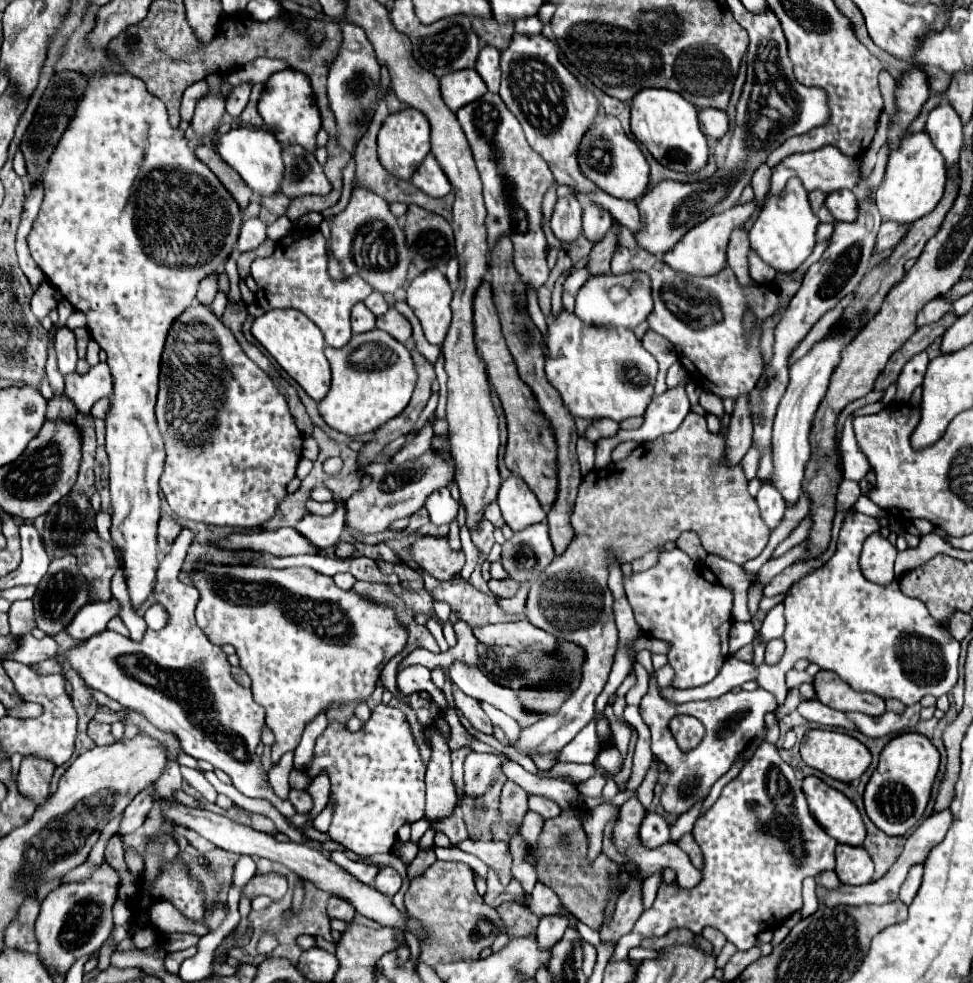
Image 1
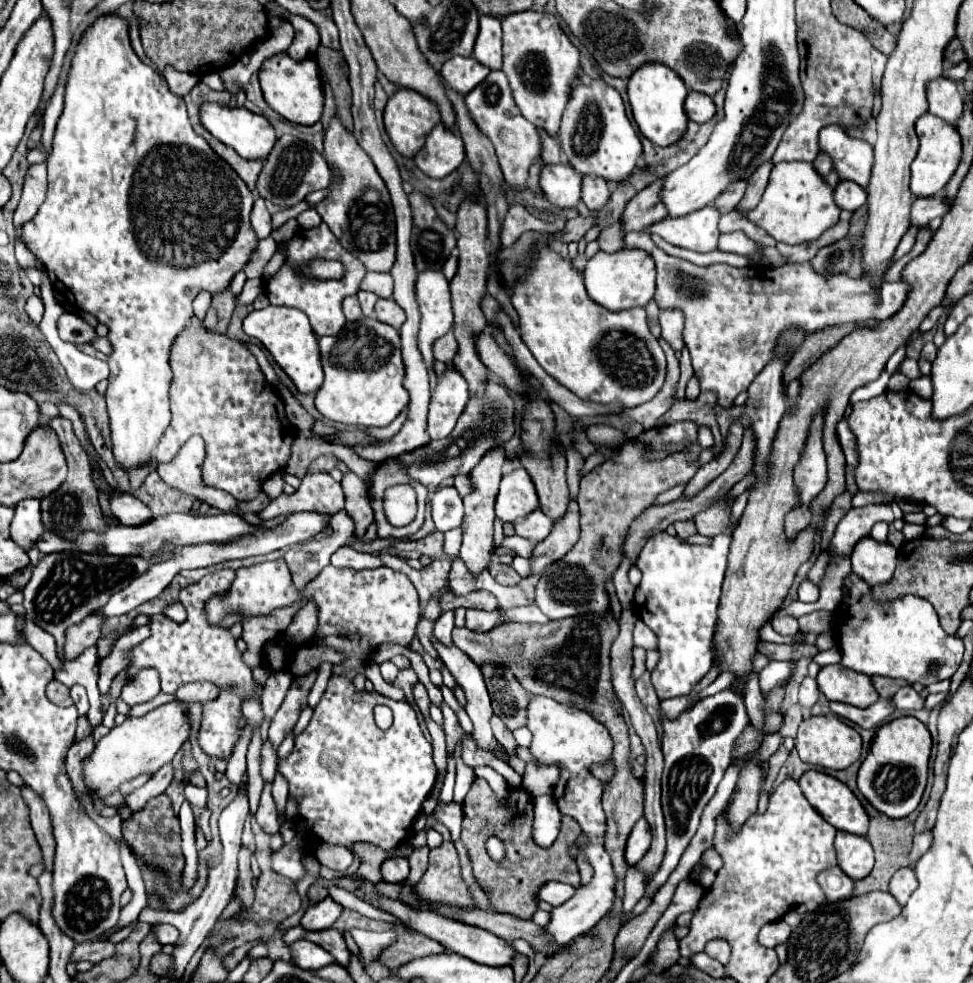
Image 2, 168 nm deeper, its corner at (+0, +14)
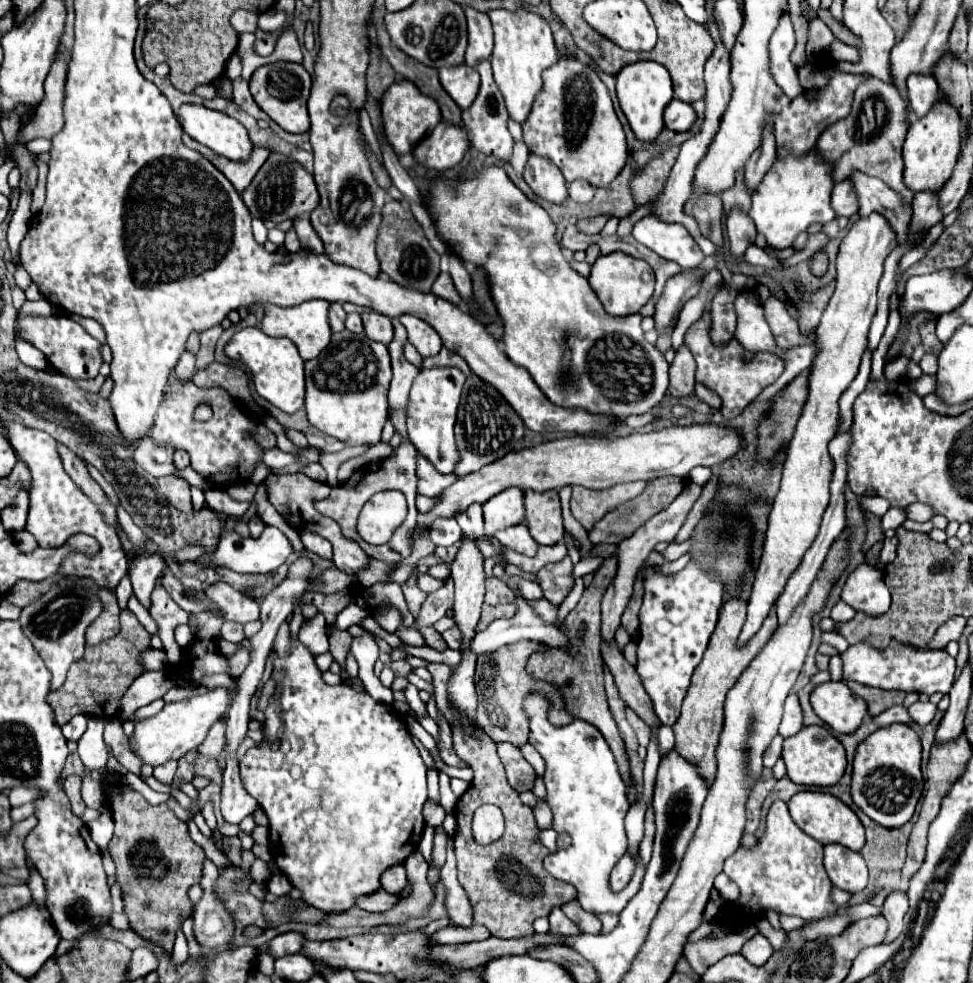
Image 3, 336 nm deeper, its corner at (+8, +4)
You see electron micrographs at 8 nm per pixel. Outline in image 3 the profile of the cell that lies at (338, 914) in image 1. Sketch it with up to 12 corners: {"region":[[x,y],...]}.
{"region":[[282,933],[268,941],[268,953],[278,959],[302,951],[300,933]]}

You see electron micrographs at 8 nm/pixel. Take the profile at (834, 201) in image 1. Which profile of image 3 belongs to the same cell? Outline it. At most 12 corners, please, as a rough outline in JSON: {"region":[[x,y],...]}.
{"region":[[850,179],[834,185],[836,215],[854,217],[858,195]]}

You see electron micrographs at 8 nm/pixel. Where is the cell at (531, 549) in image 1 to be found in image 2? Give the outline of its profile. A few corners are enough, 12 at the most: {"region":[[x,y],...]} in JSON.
{"region":[[540,509],[514,521],[516,535],[532,545],[544,541],[552,519]]}

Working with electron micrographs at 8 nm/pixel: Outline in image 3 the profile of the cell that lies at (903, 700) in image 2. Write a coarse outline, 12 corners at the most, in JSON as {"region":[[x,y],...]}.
{"region":[[916,701],[908,709],[920,727],[934,719],[938,707],[930,701]]}

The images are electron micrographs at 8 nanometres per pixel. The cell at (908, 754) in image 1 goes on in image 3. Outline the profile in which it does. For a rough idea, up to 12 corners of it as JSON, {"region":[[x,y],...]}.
{"region":[[908,725],[866,737],[852,799],[902,827],[924,789],[922,745]]}

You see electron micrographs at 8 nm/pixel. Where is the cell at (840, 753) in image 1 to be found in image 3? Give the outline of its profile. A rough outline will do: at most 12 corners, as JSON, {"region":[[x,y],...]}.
{"region":[[812,725],[784,739],[788,779],[830,787],[846,769],[840,741]]}

